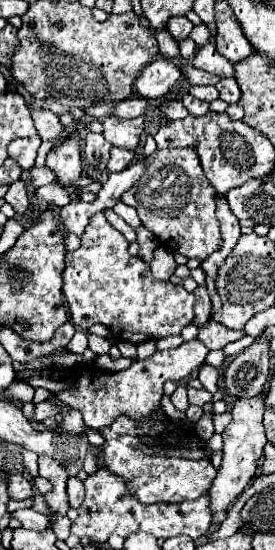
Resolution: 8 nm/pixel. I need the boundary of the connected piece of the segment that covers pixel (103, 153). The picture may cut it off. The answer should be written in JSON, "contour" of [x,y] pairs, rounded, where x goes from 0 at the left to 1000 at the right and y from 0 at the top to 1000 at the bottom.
{"contour":[[[316,242],[309,264],[302,264],[309,296],[375,315],[396,293],[396,271],[404,271],[404,260],[367,242]]]}

